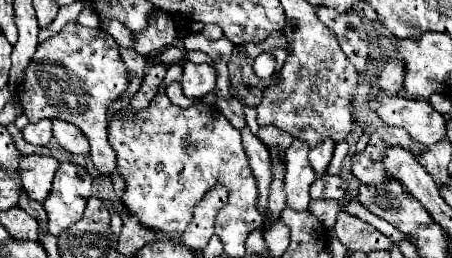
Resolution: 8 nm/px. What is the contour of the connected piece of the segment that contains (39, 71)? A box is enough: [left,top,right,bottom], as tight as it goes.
[17,21,129,175]

